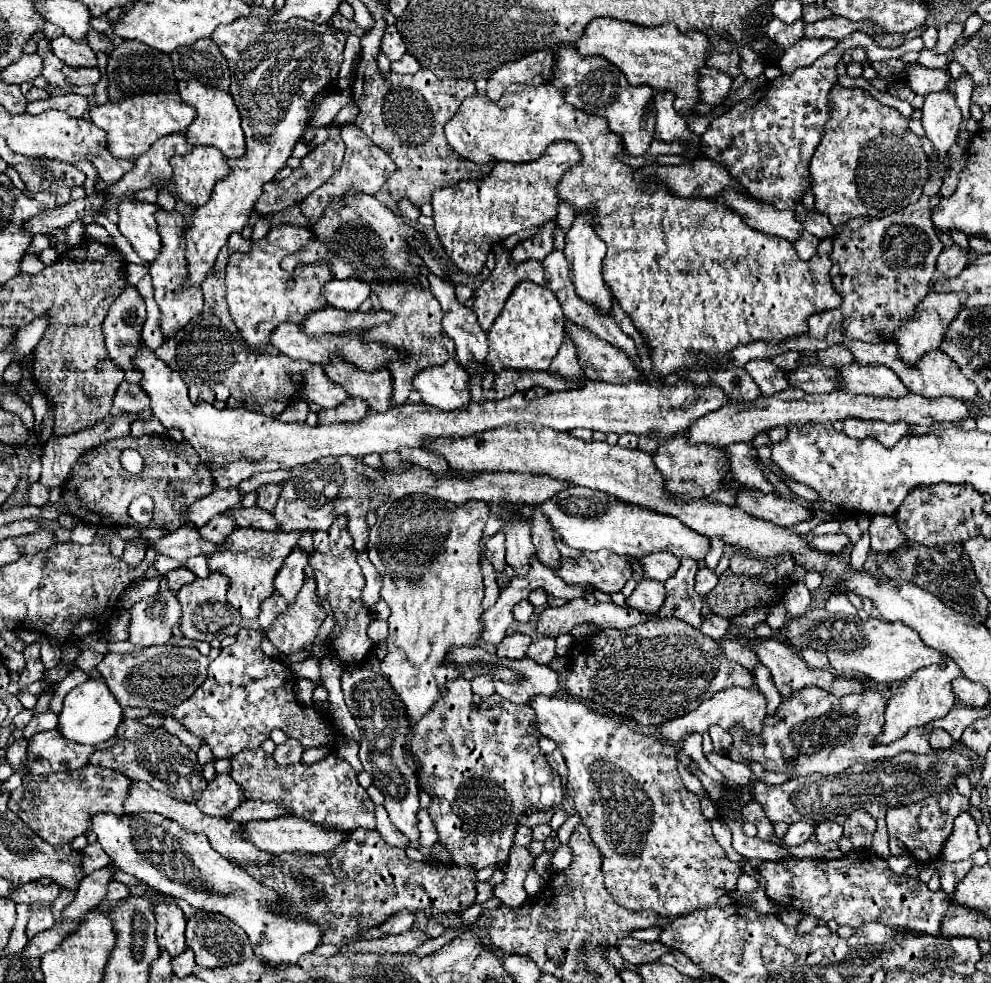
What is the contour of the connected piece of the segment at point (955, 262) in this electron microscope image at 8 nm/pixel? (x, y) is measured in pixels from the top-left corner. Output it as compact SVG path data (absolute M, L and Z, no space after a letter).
M958 245L944 247L944 253L940 253L938 265L936 265L938 271L944 277L956 277L968 265L968 261L970 261L968 251L970 249L964 249L964 247L958 247Z

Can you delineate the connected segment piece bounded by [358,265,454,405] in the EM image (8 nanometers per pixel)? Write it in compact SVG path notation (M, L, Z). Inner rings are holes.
M358 265L358 267L362 267L362 275L358 279L372 285L372 291L378 293L378 297L380 297L382 309L394 313L392 323L370 329L364 333L364 337L368 337L368 341L380 341L382 345L402 347L412 353L412 357L408 361L394 361L392 365L388 365L392 379L394 379L394 403L402 405L408 399L408 393L412 391L414 373L420 369L426 369L430 365L446 363L450 357L454 357L454 345L452 345L452 341L448 341L448 337L444 337L444 331L440 325L442 309L440 309L440 303L432 297L432 293L428 293L428 289L416 289L416 285L412 285L412 281L378 285L378 277L374 271L366 269L364 265Z

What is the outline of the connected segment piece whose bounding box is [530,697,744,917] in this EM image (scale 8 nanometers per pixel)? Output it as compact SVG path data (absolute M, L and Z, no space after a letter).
M534 697L530 701L530 707L536 711L536 725L540 729L540 733L544 737L550 737L552 741L556 741L558 749L562 751L564 759L566 759L566 765L568 765L568 795L574 799L574 805L576 805L576 811L578 815L582 817L582 823L590 829L590 837L596 845L596 849L600 851L602 855L602 873L604 873L604 885L610 893L610 897L624 909L630 909L634 913L638 911L654 911L662 917L680 917L680 915L686 915L694 909L704 909L704 907L710 907L710 905L716 905L718 899L722 895L728 895L732 891L736 891L736 881L740 879L740 875L744 875L744 867L742 867L742 861L730 861L726 857L726 851L718 845L718 841L714 839L712 835L712 829L710 829L710 821L702 815L702 809L700 809L700 801L694 793L690 793L684 785L682 785L682 779L680 779L680 773L678 773L678 761L676 761L676 749L670 745L670 743L664 743L652 735L644 735L644 733L638 733L634 729L630 729L624 721L620 721L618 717L612 717L608 713L600 713L600 711L594 711L590 709L584 701L580 699L572 699L572 697Z

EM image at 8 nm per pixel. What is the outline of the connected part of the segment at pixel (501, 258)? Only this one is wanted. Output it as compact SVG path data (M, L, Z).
M494 245L492 249L496 251L496 267L472 295L472 301L474 301L472 311L476 313L478 323L486 333L490 331L506 299L510 297L510 293L520 281L530 279L534 283L548 285L542 263L526 261L526 263L516 265L510 257L510 251L506 251L502 245Z

